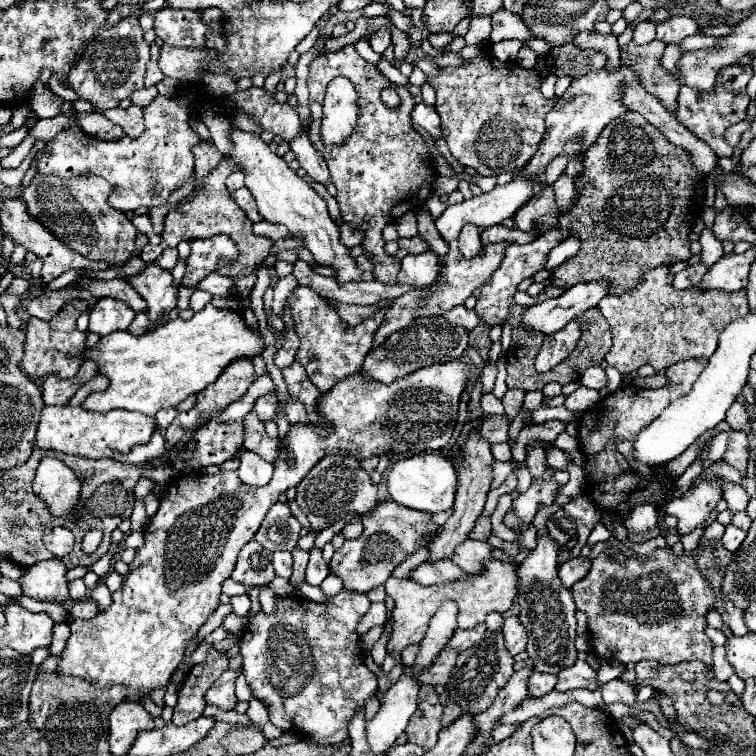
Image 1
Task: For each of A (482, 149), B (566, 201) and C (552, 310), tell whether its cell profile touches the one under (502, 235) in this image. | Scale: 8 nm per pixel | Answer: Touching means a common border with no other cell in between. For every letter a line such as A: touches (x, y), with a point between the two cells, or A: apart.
A: apart
B: apart
C: apart

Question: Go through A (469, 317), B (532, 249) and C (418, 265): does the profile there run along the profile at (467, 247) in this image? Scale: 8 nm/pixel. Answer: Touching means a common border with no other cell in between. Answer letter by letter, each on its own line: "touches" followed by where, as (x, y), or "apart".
A: apart
B: apart
C: apart

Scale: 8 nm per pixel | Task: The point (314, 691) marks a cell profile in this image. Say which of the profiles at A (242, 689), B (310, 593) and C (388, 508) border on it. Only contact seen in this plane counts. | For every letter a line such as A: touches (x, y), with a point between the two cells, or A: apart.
A: touches (247, 683)
B: touches (311, 600)
C: touches (354, 590)

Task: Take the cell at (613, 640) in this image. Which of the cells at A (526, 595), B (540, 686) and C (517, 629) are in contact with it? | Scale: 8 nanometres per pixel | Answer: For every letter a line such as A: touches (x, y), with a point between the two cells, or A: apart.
A: touches (573, 599)
B: apart
C: apart

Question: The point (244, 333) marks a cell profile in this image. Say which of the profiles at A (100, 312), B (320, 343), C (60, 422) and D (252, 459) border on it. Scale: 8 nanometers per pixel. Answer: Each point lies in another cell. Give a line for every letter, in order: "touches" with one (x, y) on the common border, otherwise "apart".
A: touches (114, 332)
B: apart
C: touches (113, 408)
D: apart

